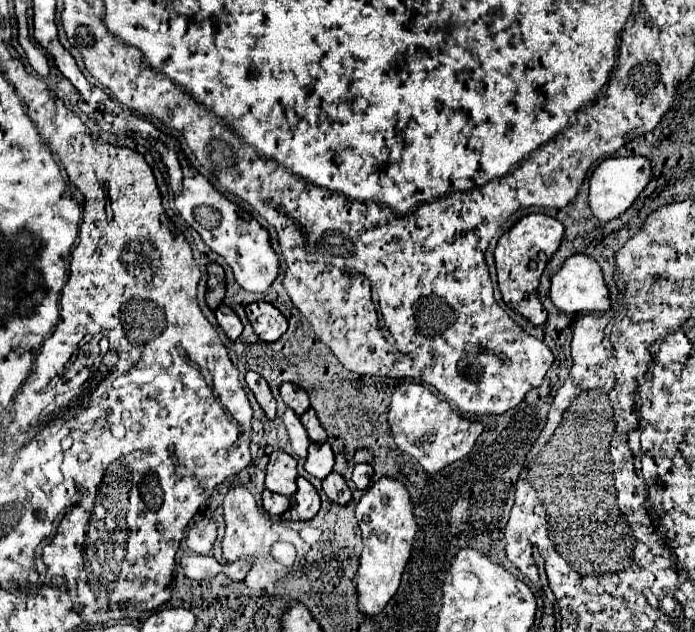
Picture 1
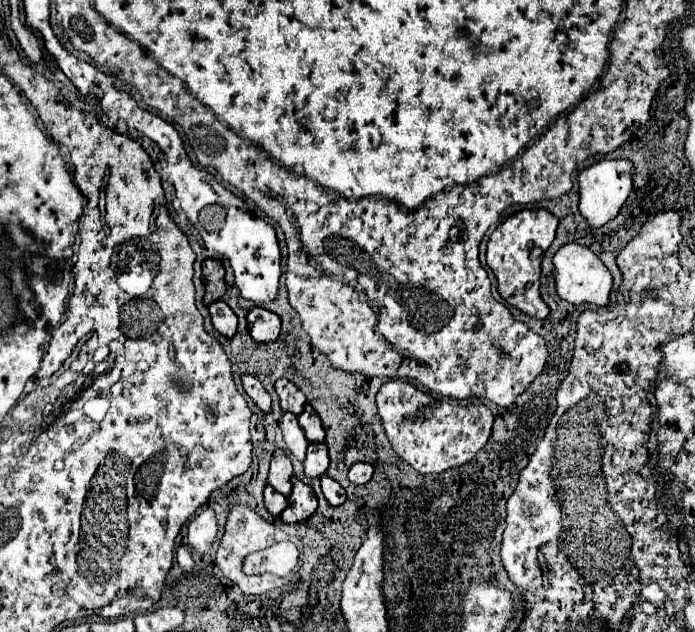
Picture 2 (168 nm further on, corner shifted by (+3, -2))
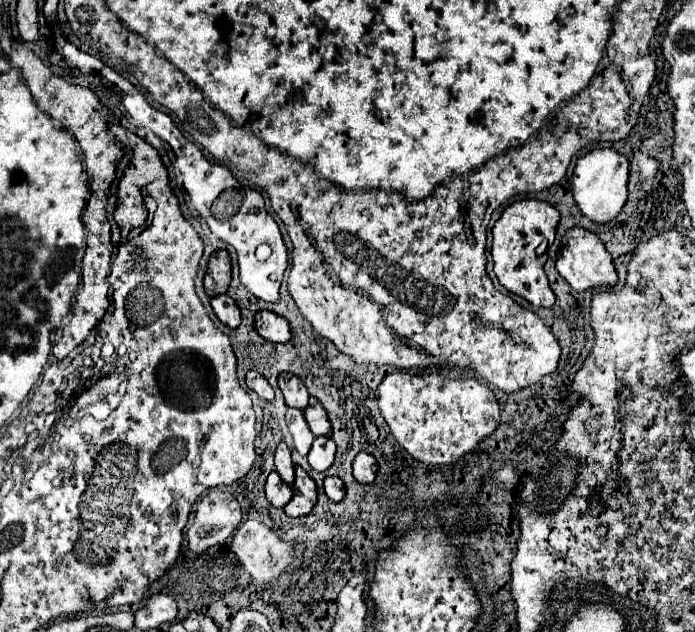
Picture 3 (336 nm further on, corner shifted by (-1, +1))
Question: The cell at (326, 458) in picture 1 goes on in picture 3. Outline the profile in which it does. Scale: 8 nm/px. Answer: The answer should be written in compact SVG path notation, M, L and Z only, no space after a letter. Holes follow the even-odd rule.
M315 438L309 454L307 454L307 460L309 460L309 466L313 470L327 470L331 464L333 464L333 458L335 458L335 442L331 438Z

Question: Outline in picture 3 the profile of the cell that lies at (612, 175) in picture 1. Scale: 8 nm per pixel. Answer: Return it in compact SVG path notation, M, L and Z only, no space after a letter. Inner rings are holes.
M595 148L587 156L581 156L573 172L573 198L581 212L597 222L605 224L613 220L627 202L627 182L629 182L629 162L611 148Z

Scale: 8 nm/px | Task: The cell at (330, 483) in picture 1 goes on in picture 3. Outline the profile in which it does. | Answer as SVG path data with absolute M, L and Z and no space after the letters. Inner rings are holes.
M327 476L325 478L325 494L333 500L333 502L341 502L345 498L345 486L337 476Z

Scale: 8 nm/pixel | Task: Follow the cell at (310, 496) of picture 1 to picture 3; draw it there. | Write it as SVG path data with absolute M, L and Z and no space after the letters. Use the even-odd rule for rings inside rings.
M295 466L293 498L285 506L285 514L291 518L307 516L315 504L317 504L317 486L315 486L313 478L309 478L309 474L301 466Z

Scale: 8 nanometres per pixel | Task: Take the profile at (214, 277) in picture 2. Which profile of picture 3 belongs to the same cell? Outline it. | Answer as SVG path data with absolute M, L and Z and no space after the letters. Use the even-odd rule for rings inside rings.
M217 250L209 258L209 268L205 272L205 292L209 298L227 292L231 282L231 258L225 250Z

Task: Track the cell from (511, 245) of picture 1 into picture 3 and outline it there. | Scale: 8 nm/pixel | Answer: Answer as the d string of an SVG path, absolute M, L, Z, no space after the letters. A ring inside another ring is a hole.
M521 200L505 208L497 224L493 226L493 262L495 276L505 286L505 290L525 298L529 304L537 308L551 308L555 302L555 294L549 288L547 276L543 272L545 256L537 256L537 246L547 240L549 244L555 240L555 230L559 224L559 210L543 200Z

